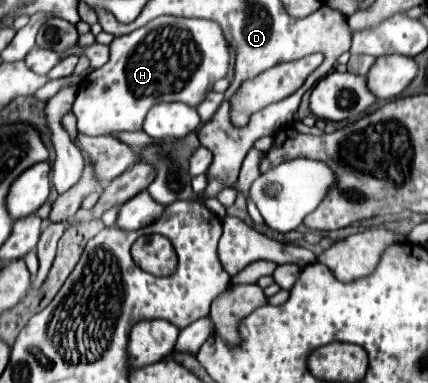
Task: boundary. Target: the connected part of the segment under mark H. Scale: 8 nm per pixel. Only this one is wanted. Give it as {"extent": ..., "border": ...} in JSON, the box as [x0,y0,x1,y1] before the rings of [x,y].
{"extent":[72,16,228,136],"border":[[[160,16],[132,34],[114,38],[110,60],[80,82],[72,108],[78,118],[78,130],[88,136],[142,130],[146,112],[158,102],[178,100],[198,106],[212,90],[212,82],[226,76],[228,64],[228,42],[216,22]]]}

